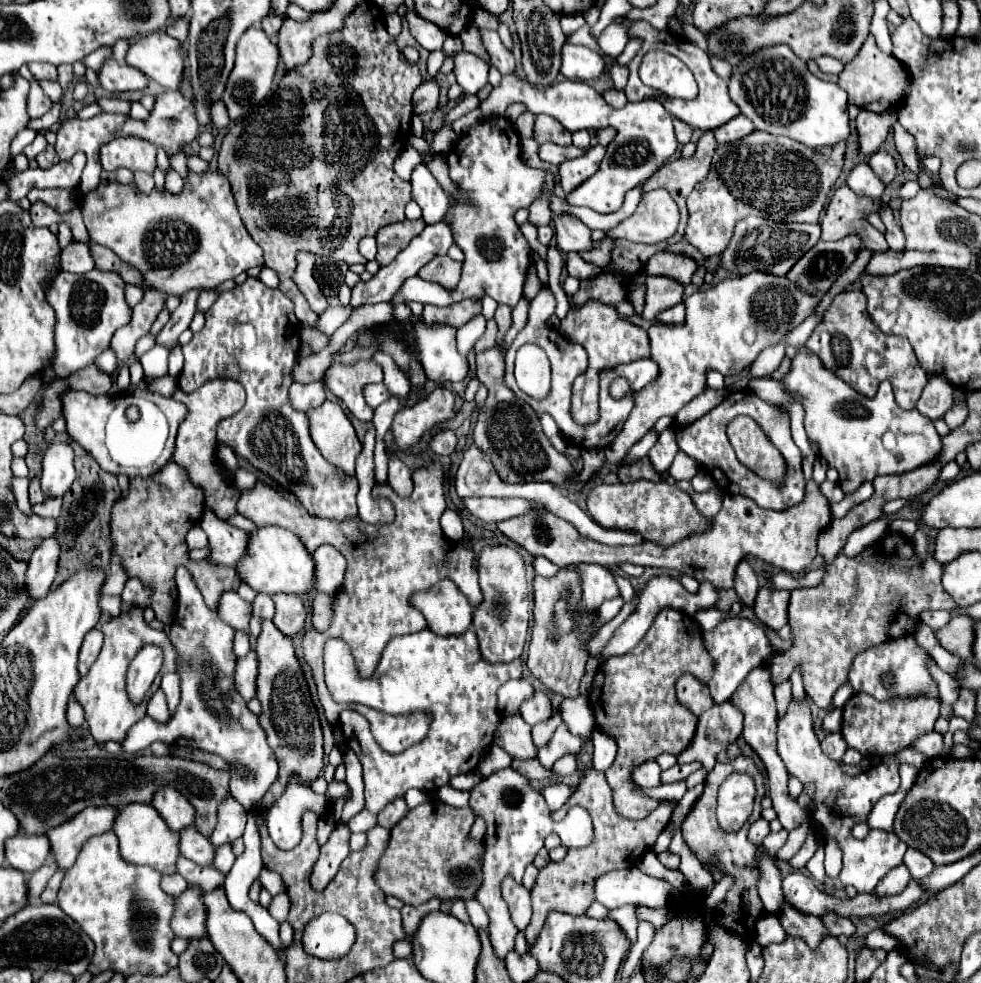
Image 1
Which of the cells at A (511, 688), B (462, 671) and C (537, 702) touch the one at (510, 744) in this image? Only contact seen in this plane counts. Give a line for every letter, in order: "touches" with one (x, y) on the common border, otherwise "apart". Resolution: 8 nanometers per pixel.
A: touches (510, 714)
B: touches (497, 729)
C: touches (524, 719)

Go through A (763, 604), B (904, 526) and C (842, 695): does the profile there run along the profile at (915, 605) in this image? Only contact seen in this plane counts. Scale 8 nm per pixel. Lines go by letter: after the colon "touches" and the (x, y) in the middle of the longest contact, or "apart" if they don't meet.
A: touches (787, 608)
B: touches (900, 533)
C: touches (835, 692)

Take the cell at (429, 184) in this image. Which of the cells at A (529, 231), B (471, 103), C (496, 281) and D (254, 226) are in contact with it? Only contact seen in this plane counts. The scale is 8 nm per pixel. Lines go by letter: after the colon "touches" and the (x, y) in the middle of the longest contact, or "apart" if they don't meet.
A: apart
B: apart
C: touches (448, 209)
D: touches (410, 190)

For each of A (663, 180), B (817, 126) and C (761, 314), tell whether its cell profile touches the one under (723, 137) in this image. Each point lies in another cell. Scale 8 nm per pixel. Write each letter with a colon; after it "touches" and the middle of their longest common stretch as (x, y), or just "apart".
A: touches (715, 137)
B: touches (749, 119)
C: apart

